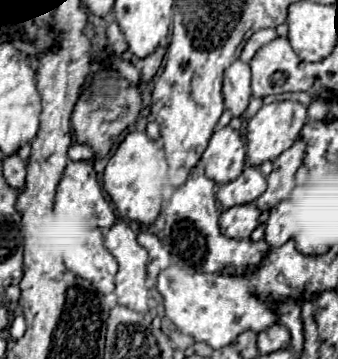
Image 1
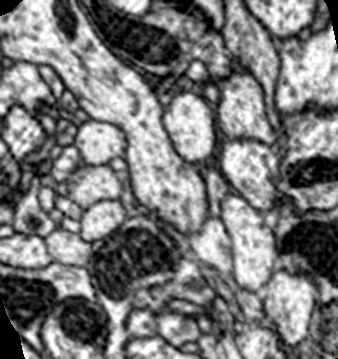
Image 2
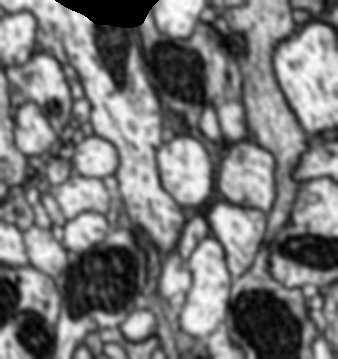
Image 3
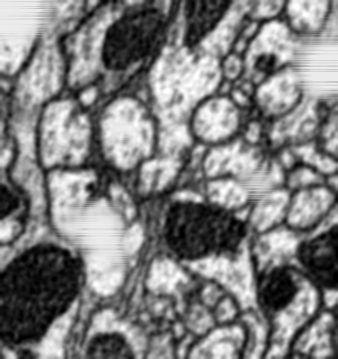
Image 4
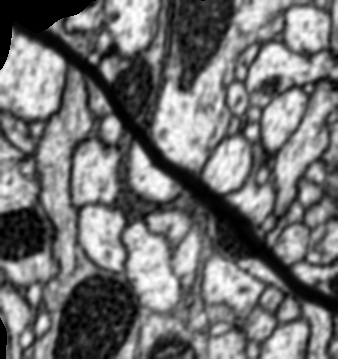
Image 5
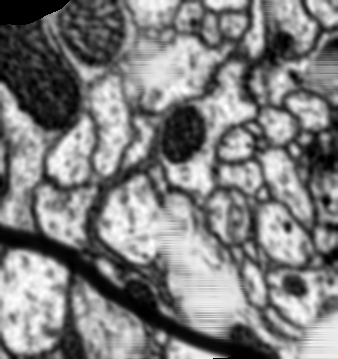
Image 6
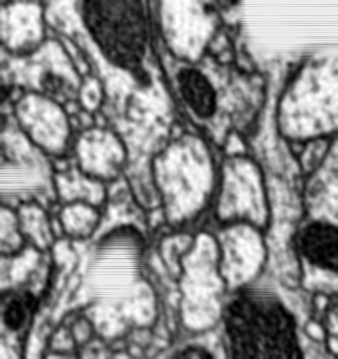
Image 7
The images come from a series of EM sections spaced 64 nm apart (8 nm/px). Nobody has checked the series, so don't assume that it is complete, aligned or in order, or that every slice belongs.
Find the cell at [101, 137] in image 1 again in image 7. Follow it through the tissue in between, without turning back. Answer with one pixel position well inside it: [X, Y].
[218, 99]

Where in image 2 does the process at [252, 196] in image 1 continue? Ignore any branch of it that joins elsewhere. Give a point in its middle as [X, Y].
[90, 186]

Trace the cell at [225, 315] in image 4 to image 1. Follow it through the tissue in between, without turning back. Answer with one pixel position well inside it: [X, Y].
[274, 338]

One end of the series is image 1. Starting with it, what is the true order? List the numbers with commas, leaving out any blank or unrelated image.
1, 6, 7, 5, 4, 3, 2

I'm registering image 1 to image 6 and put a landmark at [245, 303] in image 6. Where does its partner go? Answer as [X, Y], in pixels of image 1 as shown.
[221, 69]

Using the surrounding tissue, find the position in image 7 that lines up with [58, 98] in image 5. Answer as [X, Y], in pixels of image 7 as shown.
[286, 113]

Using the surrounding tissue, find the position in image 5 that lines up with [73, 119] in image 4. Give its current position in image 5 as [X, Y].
[102, 150]

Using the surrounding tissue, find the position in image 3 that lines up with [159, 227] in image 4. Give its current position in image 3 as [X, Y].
[149, 268]

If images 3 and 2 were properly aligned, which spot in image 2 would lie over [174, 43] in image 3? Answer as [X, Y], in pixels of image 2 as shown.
[132, 23]

